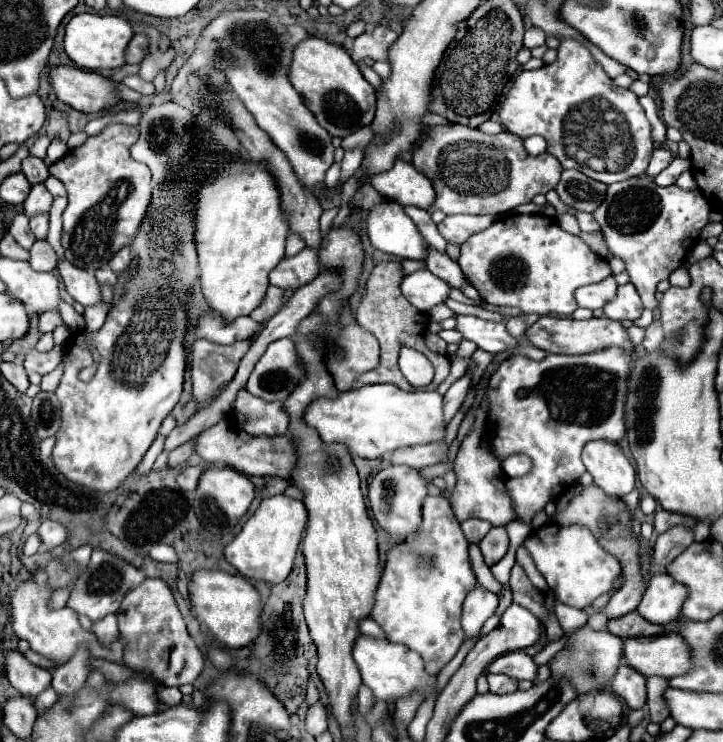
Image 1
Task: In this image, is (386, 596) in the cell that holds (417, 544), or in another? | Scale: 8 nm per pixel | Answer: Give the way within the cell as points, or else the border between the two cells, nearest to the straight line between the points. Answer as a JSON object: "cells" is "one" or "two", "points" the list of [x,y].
{"cells":"one","points":[[395,601]]}

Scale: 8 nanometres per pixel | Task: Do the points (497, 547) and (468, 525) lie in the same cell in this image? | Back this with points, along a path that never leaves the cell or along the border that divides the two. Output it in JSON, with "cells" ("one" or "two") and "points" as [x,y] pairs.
{"cells":"two","points":[[478,545],[479,542],[481,542],[481,540],[488,533],[490,533],[490,529],[492,527]]}

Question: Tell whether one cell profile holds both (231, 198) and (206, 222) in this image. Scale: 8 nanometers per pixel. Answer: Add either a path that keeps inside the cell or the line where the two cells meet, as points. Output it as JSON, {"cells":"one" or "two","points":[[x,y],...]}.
{"cells":"one","points":[[217,207]]}

